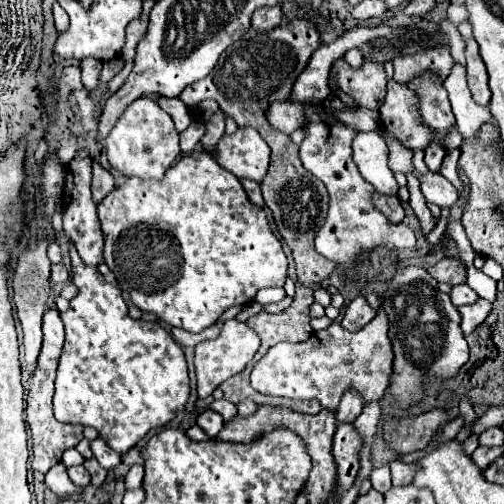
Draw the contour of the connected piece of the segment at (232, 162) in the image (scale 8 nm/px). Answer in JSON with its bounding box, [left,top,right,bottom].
[218,127,270,183]

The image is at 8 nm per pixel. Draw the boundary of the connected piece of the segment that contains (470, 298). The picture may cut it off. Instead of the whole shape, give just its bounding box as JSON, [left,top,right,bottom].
[450,283,478,307]

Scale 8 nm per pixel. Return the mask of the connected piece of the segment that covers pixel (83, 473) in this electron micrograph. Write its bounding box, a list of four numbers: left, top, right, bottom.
[68,465,90,487]

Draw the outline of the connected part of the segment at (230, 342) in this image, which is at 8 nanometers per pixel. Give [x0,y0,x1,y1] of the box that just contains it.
[194,319,260,399]

